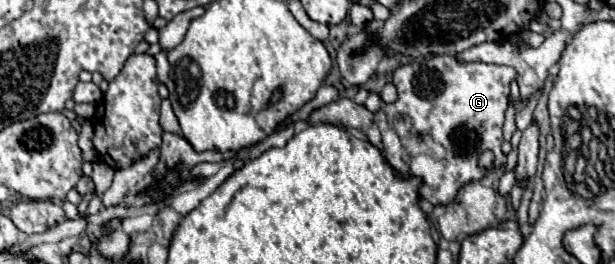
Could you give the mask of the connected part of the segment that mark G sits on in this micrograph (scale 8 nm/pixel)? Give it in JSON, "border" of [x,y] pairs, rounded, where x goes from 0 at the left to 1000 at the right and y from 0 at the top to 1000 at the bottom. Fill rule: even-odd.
{"border":[[[702,212],[689,235],[647,250],[641,273],[637,318],[647,333],[647,379],[641,394],[621,394],[621,409],[608,432],[608,462],[621,500],[621,545],[628,568],[631,621],[650,659],[683,667],[686,705],[680,720],[683,750],[699,773],[732,773],[741,727],[771,682],[790,667],[790,644],[777,629],[777,591],[787,568],[800,568],[807,606],[807,636],[820,629],[823,591],[816,583],[816,470],[820,424],[826,409],[829,303],[839,295],[839,265],[833,250],[810,242],[748,242],[738,212]],[[647,432],[663,432],[673,462],[676,500],[699,500],[709,538],[725,561],[725,591],[709,606],[702,591],[683,591],[667,621],[657,621],[650,561],[650,523],[637,485],[637,455]]]}

